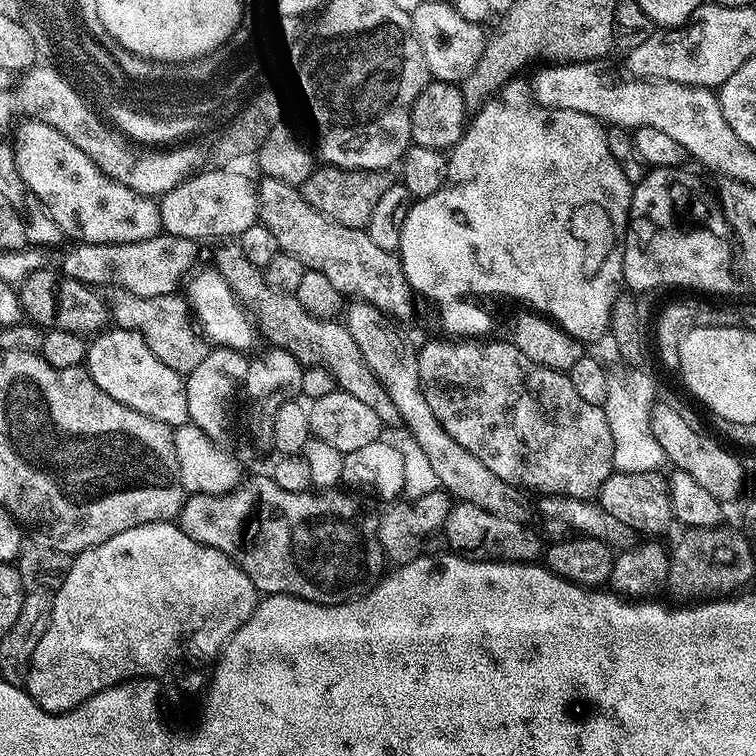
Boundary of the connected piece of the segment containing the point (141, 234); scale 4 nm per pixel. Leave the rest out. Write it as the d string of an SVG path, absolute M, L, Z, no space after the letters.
M36 118L29 124L21 126L14 141L16 149L16 165L18 174L22 174L22 182L30 186L30 190L42 202L42 206L58 222L65 237L69 241L81 244L133 244L146 238L161 235L160 205L151 196L143 196L118 182L114 182L106 173L98 170L74 142L67 140L58 130L54 130L43 119Z

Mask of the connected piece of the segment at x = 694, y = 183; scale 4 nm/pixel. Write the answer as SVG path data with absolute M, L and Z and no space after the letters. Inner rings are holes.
M683 167L653 168L632 190L628 233L624 236L624 284L637 293L651 288L697 288L700 292L724 292L732 280L734 240L722 212L704 193L704 184Z

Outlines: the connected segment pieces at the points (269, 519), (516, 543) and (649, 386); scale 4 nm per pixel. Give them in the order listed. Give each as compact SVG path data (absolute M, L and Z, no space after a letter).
M271 475L245 479L239 488L225 496L192 494L180 511L180 528L194 542L202 542L214 550L222 550L254 582L257 593L270 596L297 596L319 604L346 604L371 592L381 579L380 563L385 563L380 544L377 513L363 508L352 496L341 490L282 490Z
M456 502L448 515L448 521L442 529L449 539L453 553L467 554L478 560L499 560L501 562L536 562L542 556L542 536L532 526L514 522L510 518L502 518L498 514L490 514L473 504Z
M628 370L621 380L609 379L608 393L602 405L606 414L606 422L610 422L610 434L614 434L613 469L618 472L654 472L665 467L664 451L658 446L658 438L654 438L652 429L652 406L657 403L658 384L655 384L644 370Z

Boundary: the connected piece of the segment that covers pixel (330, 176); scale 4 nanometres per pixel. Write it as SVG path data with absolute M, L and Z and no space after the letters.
M316 166L299 185L304 200L314 206L326 218L338 222L342 226L367 229L370 214L374 214L374 206L382 199L382 194L394 182L387 171L378 168L336 168L333 166Z

